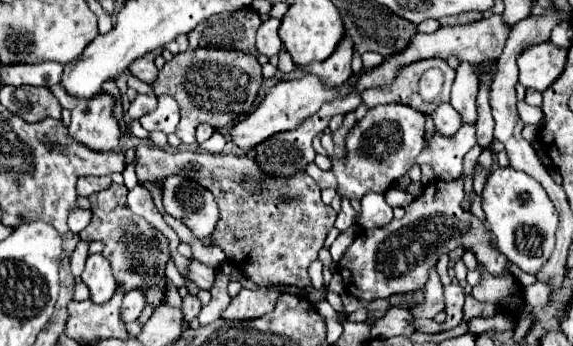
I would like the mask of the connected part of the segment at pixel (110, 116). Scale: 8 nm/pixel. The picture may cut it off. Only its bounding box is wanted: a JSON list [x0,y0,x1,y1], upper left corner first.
[51,85,121,151]

